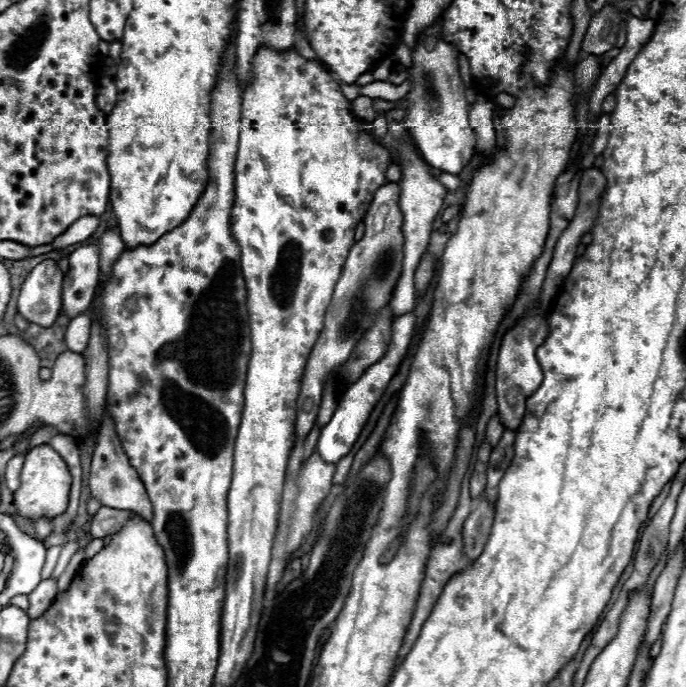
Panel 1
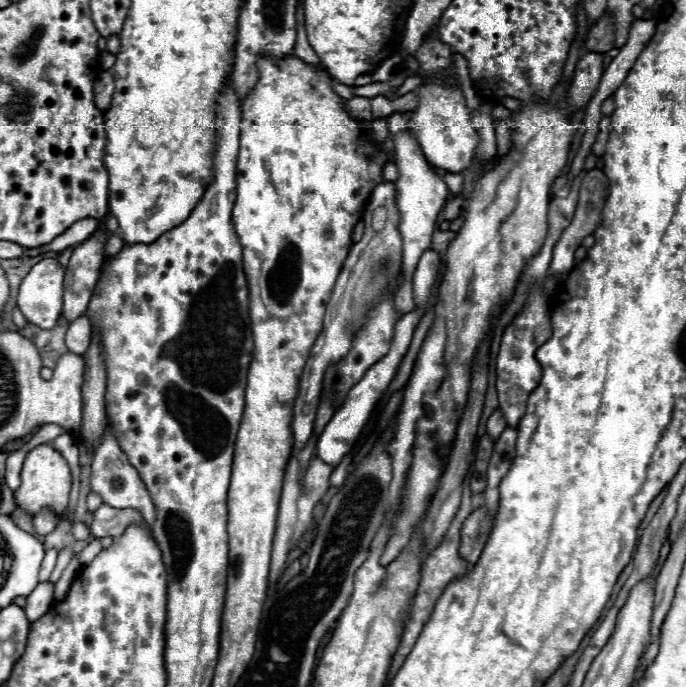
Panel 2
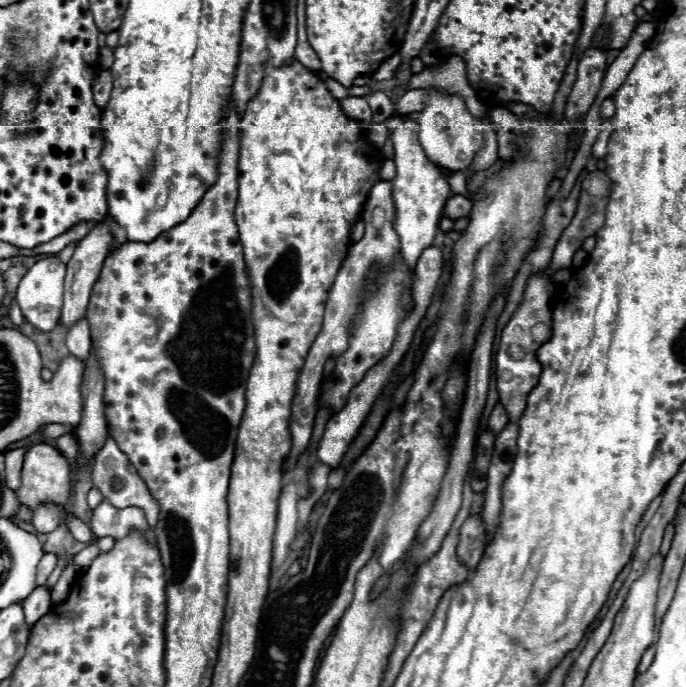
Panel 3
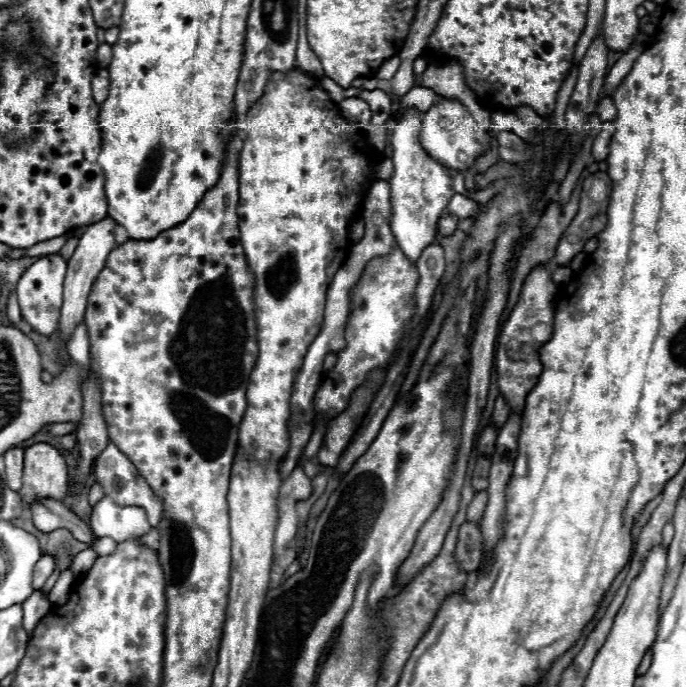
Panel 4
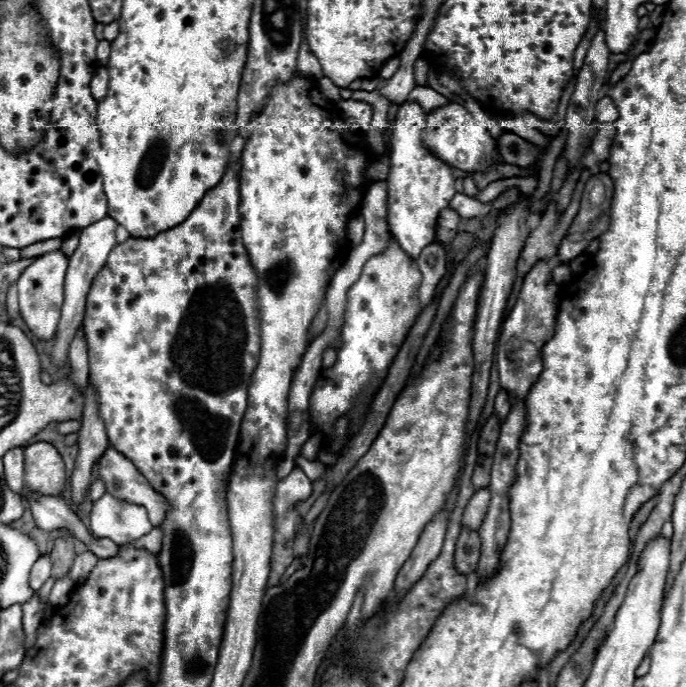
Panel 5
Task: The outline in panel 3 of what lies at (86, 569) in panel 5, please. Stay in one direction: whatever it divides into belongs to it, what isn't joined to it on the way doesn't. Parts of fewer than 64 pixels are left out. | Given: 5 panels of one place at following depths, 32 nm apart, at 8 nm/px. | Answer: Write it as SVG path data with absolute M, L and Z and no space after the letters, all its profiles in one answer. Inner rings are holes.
M82 550L82 552L78 552L78 556L74 556L74 562L76 562L78 570L86 570L98 554L100 554L98 550Z

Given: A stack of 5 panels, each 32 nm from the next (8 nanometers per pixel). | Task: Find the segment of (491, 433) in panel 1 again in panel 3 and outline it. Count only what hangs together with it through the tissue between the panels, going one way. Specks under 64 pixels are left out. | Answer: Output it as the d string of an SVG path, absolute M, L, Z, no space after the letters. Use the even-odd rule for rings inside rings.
M498 404L498 406L494 408L494 412L492 412L492 416L488 418L488 430L490 430L494 436L498 436L498 434L504 430L506 424L508 424L506 412L504 412L502 404Z

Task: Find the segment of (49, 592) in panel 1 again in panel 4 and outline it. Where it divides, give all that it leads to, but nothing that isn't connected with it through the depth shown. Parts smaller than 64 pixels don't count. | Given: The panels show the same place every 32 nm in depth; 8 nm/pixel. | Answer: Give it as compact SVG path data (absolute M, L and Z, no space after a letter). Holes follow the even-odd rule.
M34 590L32 596L22 604L22 608L24 608L24 628L26 628L28 636L32 636L32 630L36 628L40 618L44 618L48 614L50 600L42 590Z

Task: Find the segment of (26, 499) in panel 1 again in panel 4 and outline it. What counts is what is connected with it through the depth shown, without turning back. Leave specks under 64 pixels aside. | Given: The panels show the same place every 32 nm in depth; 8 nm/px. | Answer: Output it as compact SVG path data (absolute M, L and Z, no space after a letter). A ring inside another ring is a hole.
M38 442L24 450L22 488L18 496L26 504L34 504L42 498L64 502L70 490L70 476L64 456L50 444Z

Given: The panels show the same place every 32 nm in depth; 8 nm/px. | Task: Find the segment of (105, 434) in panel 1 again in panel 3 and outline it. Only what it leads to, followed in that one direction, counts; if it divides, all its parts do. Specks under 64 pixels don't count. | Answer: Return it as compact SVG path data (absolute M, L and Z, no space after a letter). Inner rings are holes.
M108 434L106 442L102 446L102 450L98 450L98 454L92 460L92 486L100 490L100 494L104 496L104 500L108 500L112 506L118 508L140 508L146 514L146 522L150 526L154 526L158 522L158 504L152 498L148 486L144 484L144 480L138 476L136 468L128 462L126 454L118 448L118 444L114 442L114 438Z

